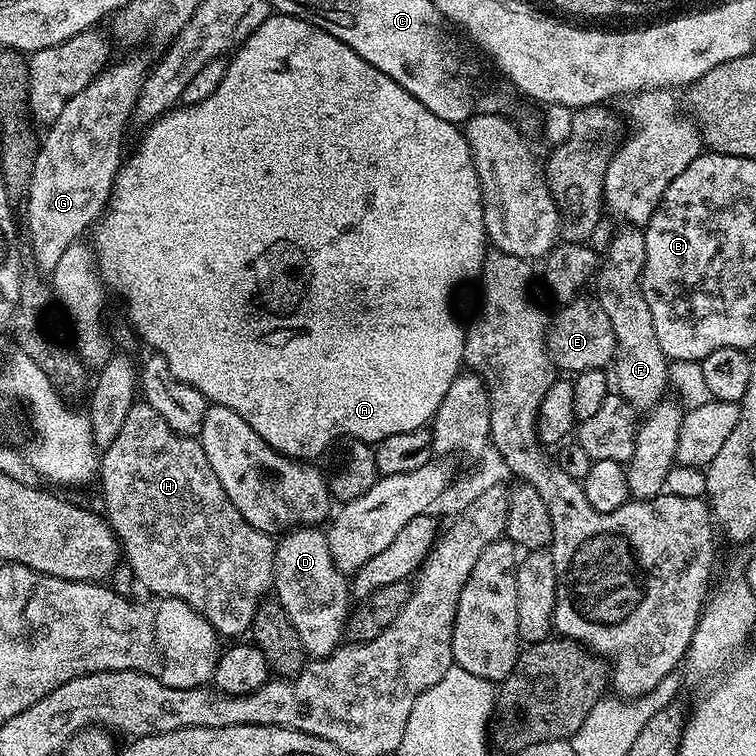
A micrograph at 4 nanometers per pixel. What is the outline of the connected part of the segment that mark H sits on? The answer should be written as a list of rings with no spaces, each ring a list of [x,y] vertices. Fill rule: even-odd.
[[[137,402],[132,405],[130,414],[126,414],[126,422],[122,422],[122,430],[118,430],[114,442],[110,442],[110,446],[103,449],[102,455],[99,457],[99,480],[100,492],[104,495],[103,515],[112,525],[112,530],[116,533],[122,547],[123,559],[126,564],[128,560],[133,574],[140,579],[141,586],[149,588],[156,598],[186,602],[199,616],[206,617],[221,637],[236,636],[239,632],[247,633],[252,627],[252,619],[258,606],[264,603],[274,588],[274,557],[277,541],[269,533],[250,526],[250,522],[246,522],[246,518],[242,518],[242,514],[238,514],[238,506],[234,506],[234,502],[230,502],[226,490],[222,490],[222,482],[218,482],[218,474],[214,474],[214,470],[206,458],[206,450],[202,450],[199,439],[183,436],[170,430],[170,426],[166,426],[166,422],[162,422],[158,410],[154,410],[149,404]]]

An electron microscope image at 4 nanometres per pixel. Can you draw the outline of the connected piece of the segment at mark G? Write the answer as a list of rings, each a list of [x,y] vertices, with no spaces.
[[[134,62],[113,63],[95,76],[91,84],[86,85],[78,94],[74,94],[62,106],[62,114],[43,134],[42,143],[34,159],[33,178],[30,179],[28,240],[32,243],[32,256],[35,267],[41,273],[51,274],[54,266],[58,266],[58,258],[66,254],[70,245],[77,243],[80,236],[89,231],[100,219],[112,196],[112,184],[120,170],[122,155],[120,143],[124,140],[124,127],[129,127],[134,102],[138,102],[138,94],[142,90],[142,82],[146,70]]]

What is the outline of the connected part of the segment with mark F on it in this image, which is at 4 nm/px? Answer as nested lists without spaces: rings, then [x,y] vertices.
[[[624,226],[621,232],[613,234],[608,249],[602,252],[602,259],[594,276],[594,299],[602,306],[606,318],[610,318],[610,326],[614,326],[614,388],[618,395],[640,414],[647,413],[665,399],[664,390],[667,391],[670,386],[670,361],[662,346],[658,346],[658,334],[654,334],[654,317],[650,315],[650,306],[646,306],[646,298],[640,289],[640,275],[645,260],[646,242],[643,231],[636,226]]]

